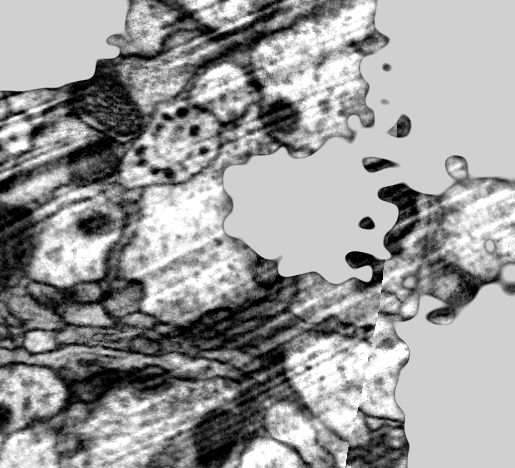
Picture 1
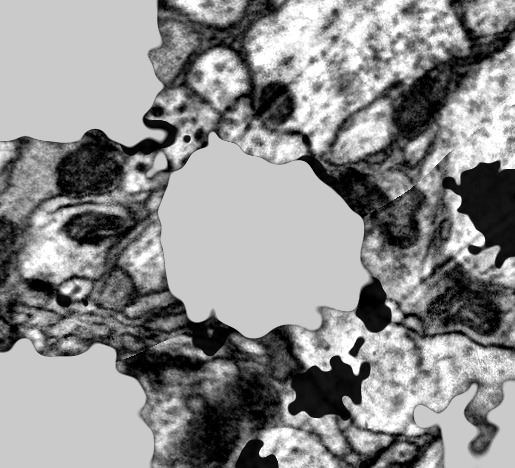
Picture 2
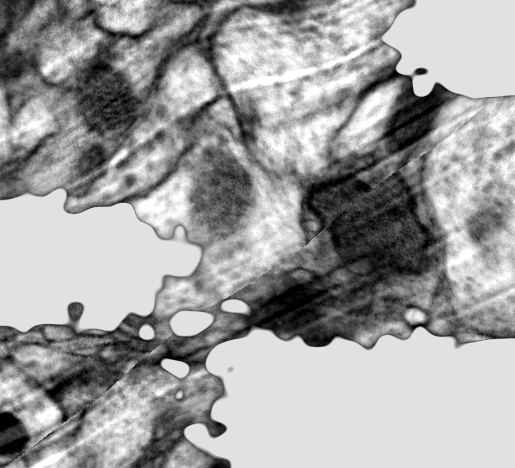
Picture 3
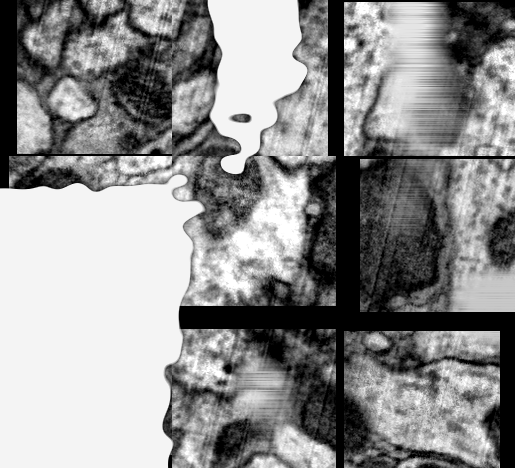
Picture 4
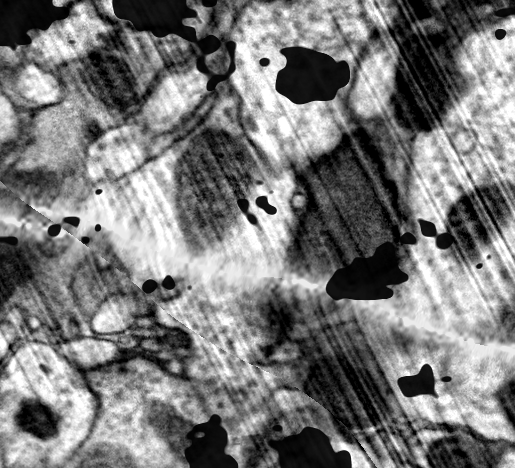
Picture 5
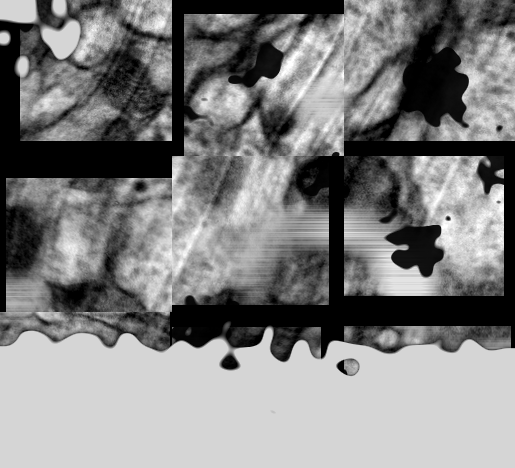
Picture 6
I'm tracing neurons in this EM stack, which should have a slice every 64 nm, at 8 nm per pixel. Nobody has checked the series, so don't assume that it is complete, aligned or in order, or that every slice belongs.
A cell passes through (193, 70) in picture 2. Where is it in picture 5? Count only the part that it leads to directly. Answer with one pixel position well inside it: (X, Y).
(175, 100)

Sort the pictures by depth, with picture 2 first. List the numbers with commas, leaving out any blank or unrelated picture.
2, 1, 6, 3, 4, 5

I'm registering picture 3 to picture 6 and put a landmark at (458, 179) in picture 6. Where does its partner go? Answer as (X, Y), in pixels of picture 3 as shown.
(468, 194)

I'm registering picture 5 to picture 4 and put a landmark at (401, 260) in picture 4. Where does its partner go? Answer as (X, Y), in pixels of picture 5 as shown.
(362, 243)

